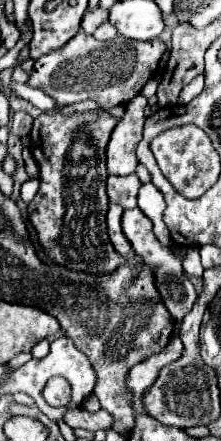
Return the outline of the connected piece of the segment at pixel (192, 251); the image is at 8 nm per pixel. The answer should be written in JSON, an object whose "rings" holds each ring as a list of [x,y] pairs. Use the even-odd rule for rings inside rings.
{"rings":[[[189,246],[189,248],[185,250],[182,267],[187,274],[200,277],[200,271],[204,271],[204,268],[201,264],[198,246]]]}

